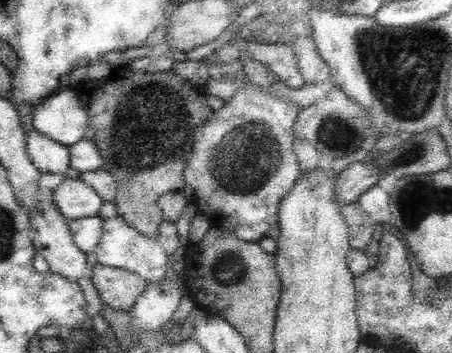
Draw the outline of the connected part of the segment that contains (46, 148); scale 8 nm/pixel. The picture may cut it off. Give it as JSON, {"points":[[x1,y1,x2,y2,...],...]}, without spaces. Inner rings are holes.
{"points":[[35,129,26,133,26,151,41,174,55,173,66,176,70,167,70,147,55,142]]}

